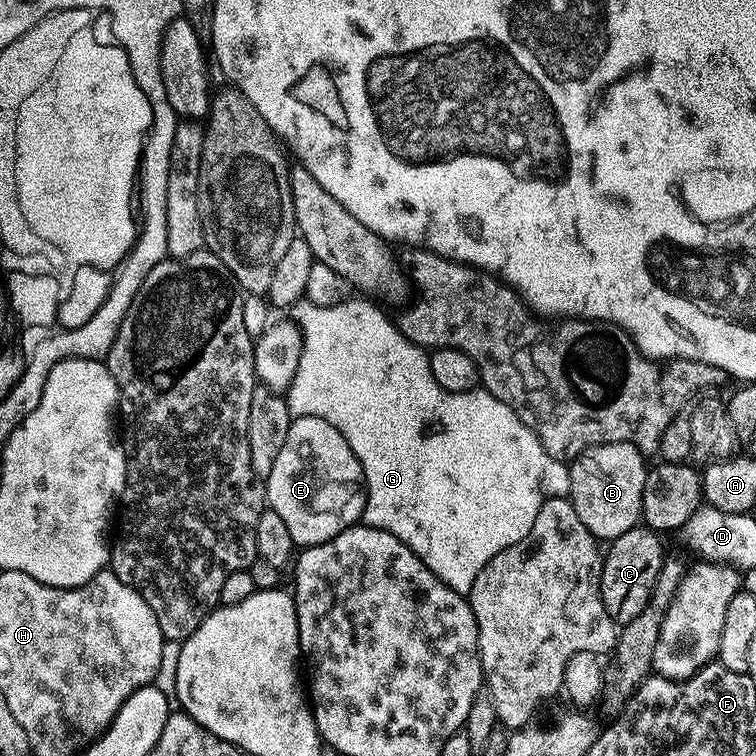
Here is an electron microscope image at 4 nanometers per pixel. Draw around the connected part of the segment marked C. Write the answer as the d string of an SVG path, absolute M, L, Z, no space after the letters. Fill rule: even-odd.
M637 526L626 530L618 539L607 545L600 565L600 597L606 614L617 625L628 624L642 610L646 610L648 599L656 585L660 567L664 565L666 553L656 545L657 533L647 526Z

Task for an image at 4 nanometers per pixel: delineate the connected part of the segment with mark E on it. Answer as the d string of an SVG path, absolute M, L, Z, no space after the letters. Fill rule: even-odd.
M298 417L288 427L286 442L274 458L274 470L266 477L266 504L273 508L290 529L293 545L311 546L321 544L346 529L353 527L364 515L365 486L363 468L354 450L329 422L316 417Z

